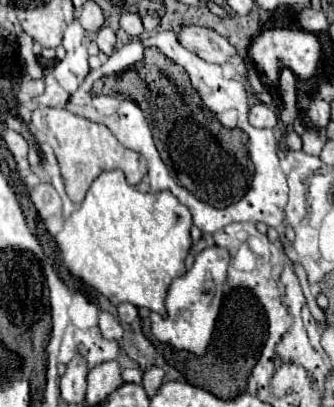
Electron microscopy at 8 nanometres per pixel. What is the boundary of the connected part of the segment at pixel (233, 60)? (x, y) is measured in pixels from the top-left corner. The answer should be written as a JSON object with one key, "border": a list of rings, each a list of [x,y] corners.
{"border":[[[183,25],[177,33],[177,41],[189,51],[197,53],[201,59],[219,65],[231,63],[243,79],[249,77],[247,61],[237,53],[237,49],[225,37],[217,35],[215,31],[199,25]]]}

